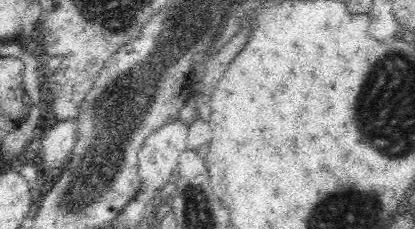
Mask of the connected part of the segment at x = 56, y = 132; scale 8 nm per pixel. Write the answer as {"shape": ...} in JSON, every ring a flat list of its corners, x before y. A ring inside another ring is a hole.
{"shape":[[75,118,66,121,58,121,52,129,41,134,41,168,50,171,55,167,63,167,69,153,76,143]]}

